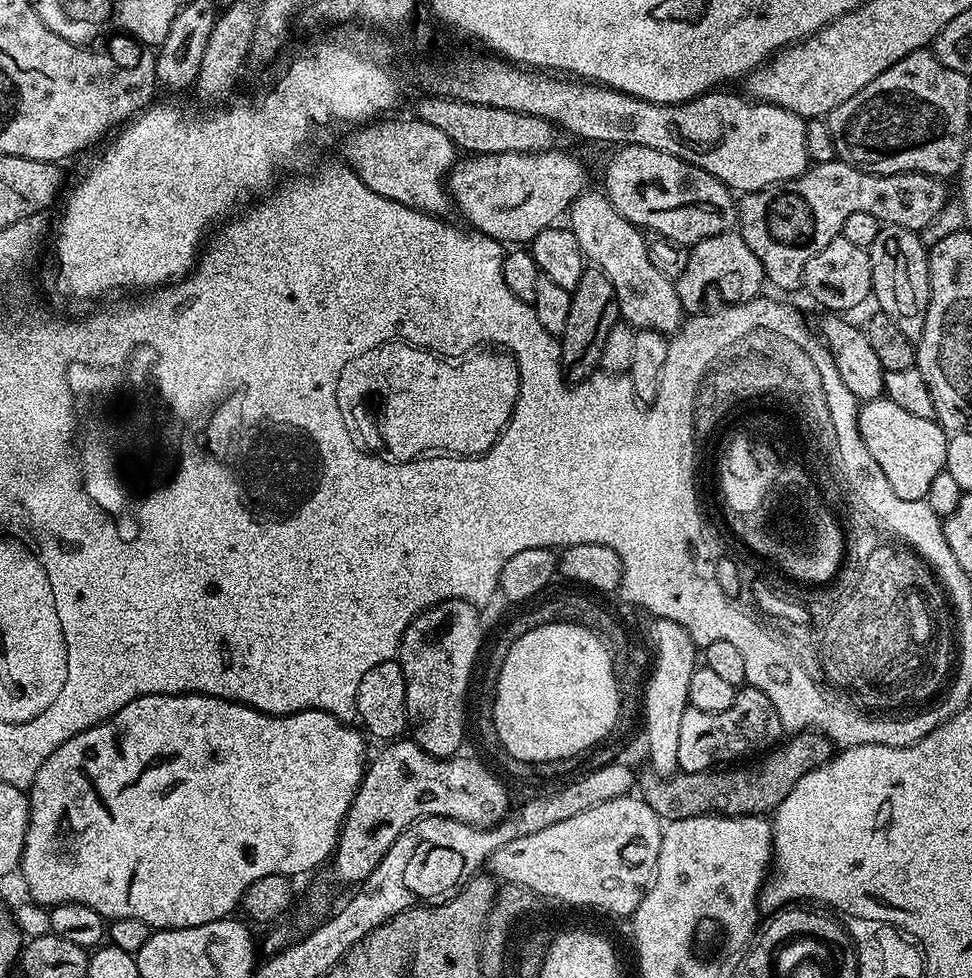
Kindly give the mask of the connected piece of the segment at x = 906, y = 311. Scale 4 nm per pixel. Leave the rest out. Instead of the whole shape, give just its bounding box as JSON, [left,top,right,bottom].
[868,224,930,341]

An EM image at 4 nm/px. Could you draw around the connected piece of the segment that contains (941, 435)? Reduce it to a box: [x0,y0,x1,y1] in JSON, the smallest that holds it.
[858,398,949,501]

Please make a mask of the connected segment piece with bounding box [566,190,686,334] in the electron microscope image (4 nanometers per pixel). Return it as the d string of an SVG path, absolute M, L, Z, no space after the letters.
M588 190L580 195L566 213L567 227L571 228L574 238L578 238L578 246L584 252L585 261L600 268L602 274L610 278L610 286L614 286L616 295L615 307L624 315L621 316L623 323L631 324L636 330L645 328L663 334L675 333L686 316L683 306L680 305L675 283L668 280L666 274L661 274L655 266L650 266L645 233L635 228L626 218L622 218L622 214L618 214L618 210L614 210L614 206L603 191L592 191Z

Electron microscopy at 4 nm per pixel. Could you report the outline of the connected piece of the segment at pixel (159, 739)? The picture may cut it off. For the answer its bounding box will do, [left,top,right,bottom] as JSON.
[18,692,366,930]

